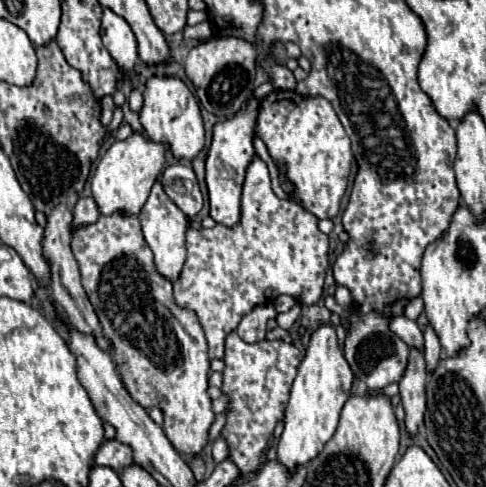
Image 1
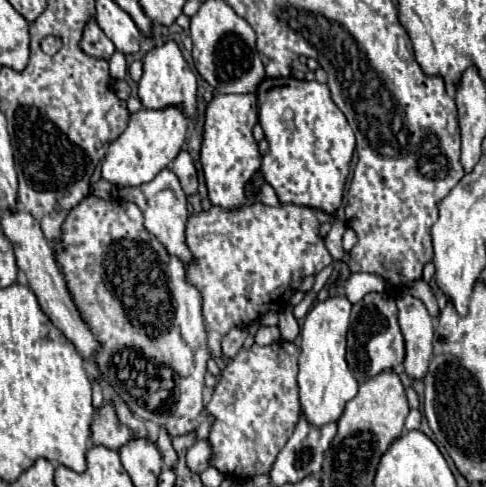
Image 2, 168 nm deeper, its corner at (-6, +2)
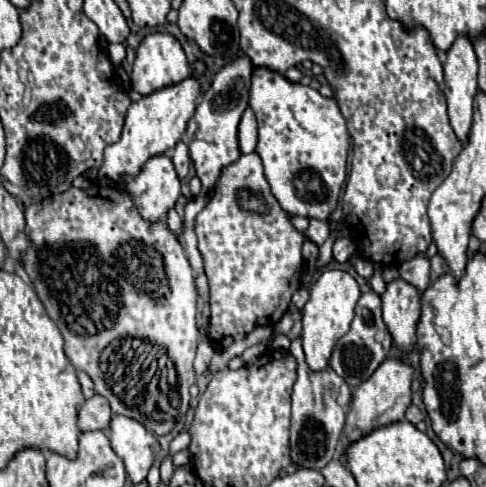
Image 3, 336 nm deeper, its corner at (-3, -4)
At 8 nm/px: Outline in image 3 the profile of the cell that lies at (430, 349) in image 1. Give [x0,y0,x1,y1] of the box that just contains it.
[398,254,430,290]

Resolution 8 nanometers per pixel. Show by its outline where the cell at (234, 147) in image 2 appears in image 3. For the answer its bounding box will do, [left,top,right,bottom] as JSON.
[186,56,252,200]

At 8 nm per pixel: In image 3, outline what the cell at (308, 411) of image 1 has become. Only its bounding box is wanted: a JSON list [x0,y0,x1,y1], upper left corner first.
[302,270,360,370]

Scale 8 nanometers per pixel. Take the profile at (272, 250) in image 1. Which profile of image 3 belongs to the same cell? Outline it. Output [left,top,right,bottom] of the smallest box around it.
[194,152,304,346]

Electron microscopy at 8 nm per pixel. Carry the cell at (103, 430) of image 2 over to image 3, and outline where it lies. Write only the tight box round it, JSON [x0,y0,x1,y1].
[78,394,110,430]

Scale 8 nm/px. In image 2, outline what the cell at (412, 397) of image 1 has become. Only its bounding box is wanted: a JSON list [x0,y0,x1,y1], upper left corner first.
[397,294,433,382]

